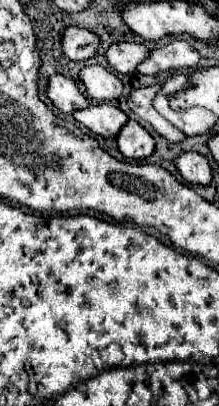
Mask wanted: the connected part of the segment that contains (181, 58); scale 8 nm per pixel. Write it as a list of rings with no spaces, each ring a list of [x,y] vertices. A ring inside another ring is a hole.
[[[174,40],[170,44],[150,50],[150,56],[138,64],[138,74],[158,74],[166,70],[192,68],[200,60],[200,54],[186,40]]]

